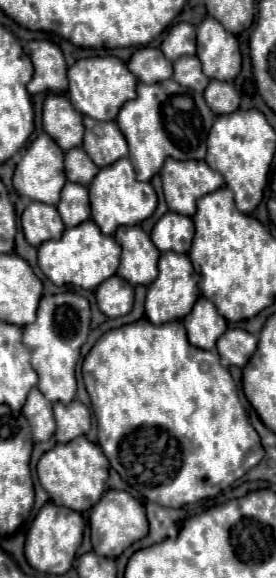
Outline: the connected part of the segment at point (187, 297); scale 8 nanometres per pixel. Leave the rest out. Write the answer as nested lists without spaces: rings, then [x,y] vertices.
[[[163,253],[159,259],[159,277],[151,283],[145,299],[145,315],[151,323],[167,323],[183,319],[195,305],[199,297],[197,281],[193,281],[193,265],[187,255],[179,253]]]

